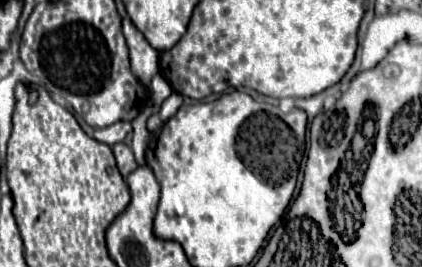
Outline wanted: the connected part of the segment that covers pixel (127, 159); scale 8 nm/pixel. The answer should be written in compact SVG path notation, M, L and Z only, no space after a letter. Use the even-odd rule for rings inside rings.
M119 142L119 144L113 146L113 154L115 154L115 160L117 160L119 172L127 178L127 176L137 168L137 162L135 162L135 158L133 158L133 150L131 150L127 144Z

